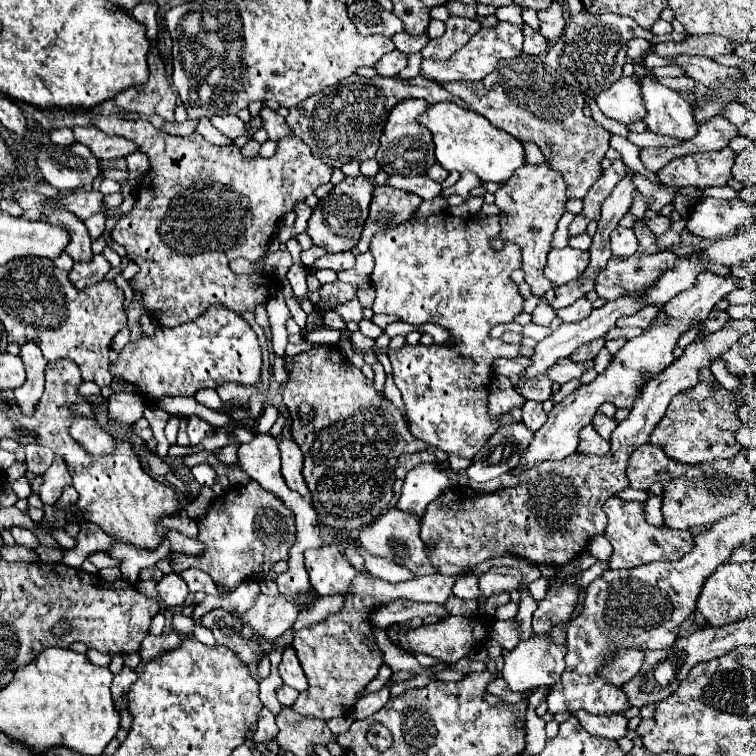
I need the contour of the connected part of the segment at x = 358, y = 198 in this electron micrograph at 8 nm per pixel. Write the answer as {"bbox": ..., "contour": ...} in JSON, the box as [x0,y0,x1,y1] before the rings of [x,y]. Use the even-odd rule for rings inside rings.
{"bbox":[307,176,373,254],"contour":[[[357,176],[357,178],[345,178],[341,184],[337,184],[325,198],[321,198],[317,202],[317,206],[313,208],[313,214],[307,222],[307,234],[313,240],[315,246],[323,246],[329,254],[337,254],[337,252],[347,252],[353,250],[355,244],[359,242],[363,224],[367,220],[369,214],[369,202],[373,196],[373,180],[365,178],[365,176]]]}

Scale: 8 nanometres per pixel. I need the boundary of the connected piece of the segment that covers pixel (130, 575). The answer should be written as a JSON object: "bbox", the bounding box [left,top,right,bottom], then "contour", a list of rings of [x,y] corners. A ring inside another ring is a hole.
{"bbox":[107,542,169,584],"contour":[[[165,542],[161,548],[157,550],[139,550],[135,546],[127,546],[127,544],[116,543],[107,553],[113,557],[121,560],[121,578],[127,580],[129,584],[137,584],[137,576],[143,568],[147,566],[155,566],[161,558],[167,558],[169,554],[169,542]]]}

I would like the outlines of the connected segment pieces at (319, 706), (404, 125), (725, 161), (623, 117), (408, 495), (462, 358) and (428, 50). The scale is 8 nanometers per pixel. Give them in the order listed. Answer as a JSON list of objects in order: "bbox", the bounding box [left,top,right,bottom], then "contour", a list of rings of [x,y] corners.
[{"bbox":[291,570,465,720],"contour":[[[357,570],[355,580],[347,590],[341,612],[331,614],[323,622],[313,624],[311,628],[303,628],[295,634],[293,648],[297,650],[297,658],[309,680],[309,688],[305,692],[299,692],[299,698],[291,708],[301,716],[319,716],[321,720],[343,716],[347,708],[353,708],[357,704],[359,694],[377,676],[383,664],[383,652],[375,642],[375,626],[371,624],[369,614],[375,608],[383,604],[391,604],[395,600],[445,604],[447,598],[451,596],[451,588],[455,580],[461,576],[465,574],[459,576],[431,574],[431,576],[419,576],[409,582],[391,584],[387,580]]]},{"bbox":[375,100,437,176],"contour":[[[403,100],[393,108],[393,112],[385,124],[383,136],[381,136],[381,146],[375,156],[381,170],[387,172],[389,176],[393,176],[393,174],[419,176],[419,174],[425,174],[437,162],[431,132],[417,124],[417,116],[423,114],[427,110],[427,106],[429,104],[425,100]]]},{"bbox":[659,148,735,186],"contour":[[[723,148],[717,152],[695,152],[689,156],[673,159],[659,170],[659,180],[665,186],[725,186],[731,178],[731,166],[735,152]]]},{"bbox":[597,76,645,126],"contour":[[[631,76],[617,80],[611,88],[597,96],[597,106],[607,118],[621,122],[625,126],[643,120],[645,108],[641,104],[639,78]]]},{"bbox":[395,464,451,518],"contour":[[[419,464],[411,472],[407,472],[401,498],[395,508],[423,518],[427,504],[435,500],[435,496],[451,488],[449,478],[441,472],[441,468],[445,466],[447,464]]]},{"bbox":[371,212,523,458],"contour":[[[441,212],[429,218],[415,218],[399,228],[389,228],[377,232],[371,240],[371,254],[375,258],[375,268],[371,274],[371,284],[375,286],[377,298],[373,302],[373,312],[395,314],[403,322],[425,324],[437,322],[451,332],[455,346],[403,346],[397,354],[387,354],[393,366],[393,380],[403,394],[405,416],[413,436],[419,436],[429,446],[443,450],[445,454],[457,454],[461,458],[473,458],[479,448],[497,432],[499,426],[515,424],[509,414],[503,414],[499,422],[489,416],[487,394],[493,380],[491,364],[495,358],[519,356],[517,344],[505,344],[503,340],[489,338],[489,330],[495,324],[513,322],[517,314],[523,312],[523,298],[517,292],[517,284],[511,280],[511,272],[521,266],[521,252],[517,244],[507,242],[501,250],[495,250],[489,240],[499,238],[501,226],[497,216],[477,220],[475,216],[457,218],[449,212]]]},{"bbox":[423,16,481,60],"contour":[[[451,16],[445,22],[445,34],[441,38],[431,40],[423,50],[423,58],[431,58],[431,60],[449,60],[451,56],[467,42],[469,38],[481,28],[479,22],[469,20],[469,18],[457,18]]]}]

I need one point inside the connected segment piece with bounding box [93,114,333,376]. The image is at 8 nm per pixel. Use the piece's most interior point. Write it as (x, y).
(200, 206)

